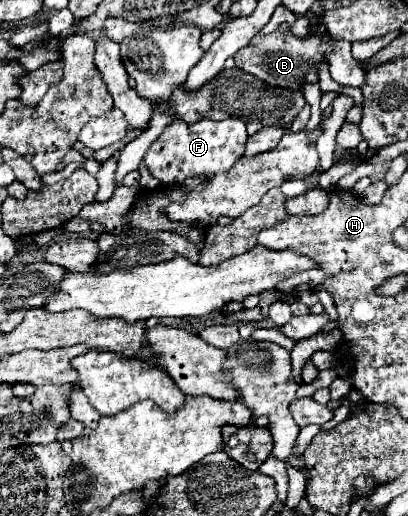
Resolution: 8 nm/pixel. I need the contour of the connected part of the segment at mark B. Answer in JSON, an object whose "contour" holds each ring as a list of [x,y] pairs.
{"contour":[[[274,31],[272,35],[254,37],[250,45],[246,45],[244,49],[240,49],[236,53],[236,65],[242,71],[260,77],[268,85],[288,87],[288,89],[300,89],[304,81],[314,81],[316,73],[312,73],[312,71],[316,71],[318,61],[322,61],[320,37],[310,35],[308,39],[298,39],[290,31],[286,31],[286,33]]]}

